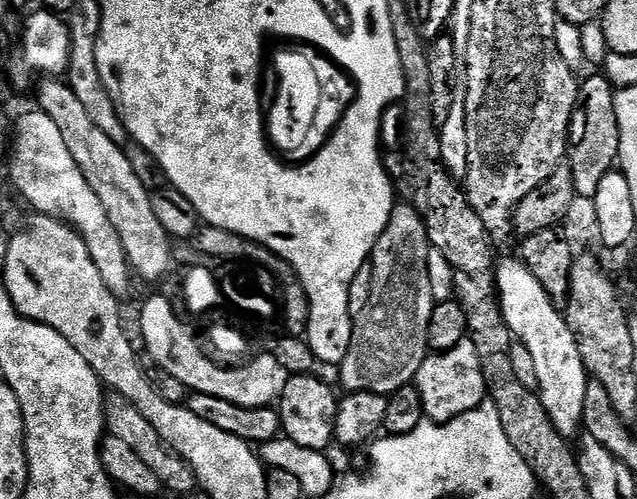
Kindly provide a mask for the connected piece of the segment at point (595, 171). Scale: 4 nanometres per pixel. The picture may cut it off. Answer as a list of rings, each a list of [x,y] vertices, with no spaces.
[[[597,73],[580,83],[580,92],[576,98],[576,108],[568,126],[568,149],[566,166],[574,173],[574,189],[581,200],[595,200],[598,184],[602,177],[617,166],[618,153],[618,113],[614,113],[616,91],[607,75]]]

